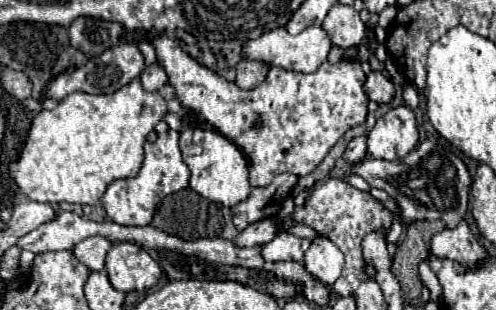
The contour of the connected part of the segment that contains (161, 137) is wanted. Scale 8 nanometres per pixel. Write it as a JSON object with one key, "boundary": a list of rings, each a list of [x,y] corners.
{"boundary":[[[168,130],[164,134],[158,134],[154,142],[144,144],[144,162],[138,170],[138,176],[134,178],[122,178],[114,180],[108,190],[102,196],[102,206],[110,220],[122,226],[146,226],[152,222],[154,208],[166,194],[174,194],[188,186],[190,170],[182,160],[180,146],[178,146],[180,134],[174,130]]]}

